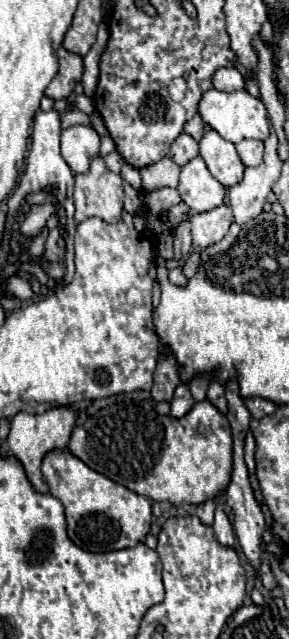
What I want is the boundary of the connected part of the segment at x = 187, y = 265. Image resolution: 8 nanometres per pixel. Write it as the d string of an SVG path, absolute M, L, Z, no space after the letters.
M194 250L194 252L190 252L190 256L186 258L186 262L184 262L184 266L182 266L182 274L184 274L186 278L192 278L192 276L196 274L196 270L198 270L198 264L200 264L200 254Z

